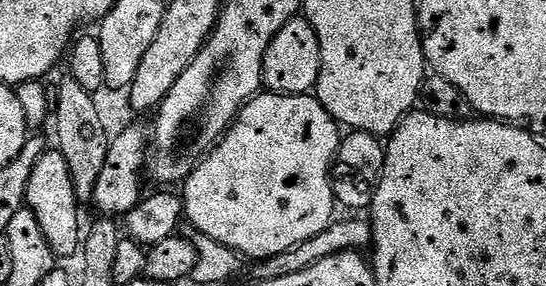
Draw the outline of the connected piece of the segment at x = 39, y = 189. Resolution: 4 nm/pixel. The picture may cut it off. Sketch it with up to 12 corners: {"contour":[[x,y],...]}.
{"contour":[[46,149],[27,181],[54,255],[82,250],[77,194],[61,150]]}

